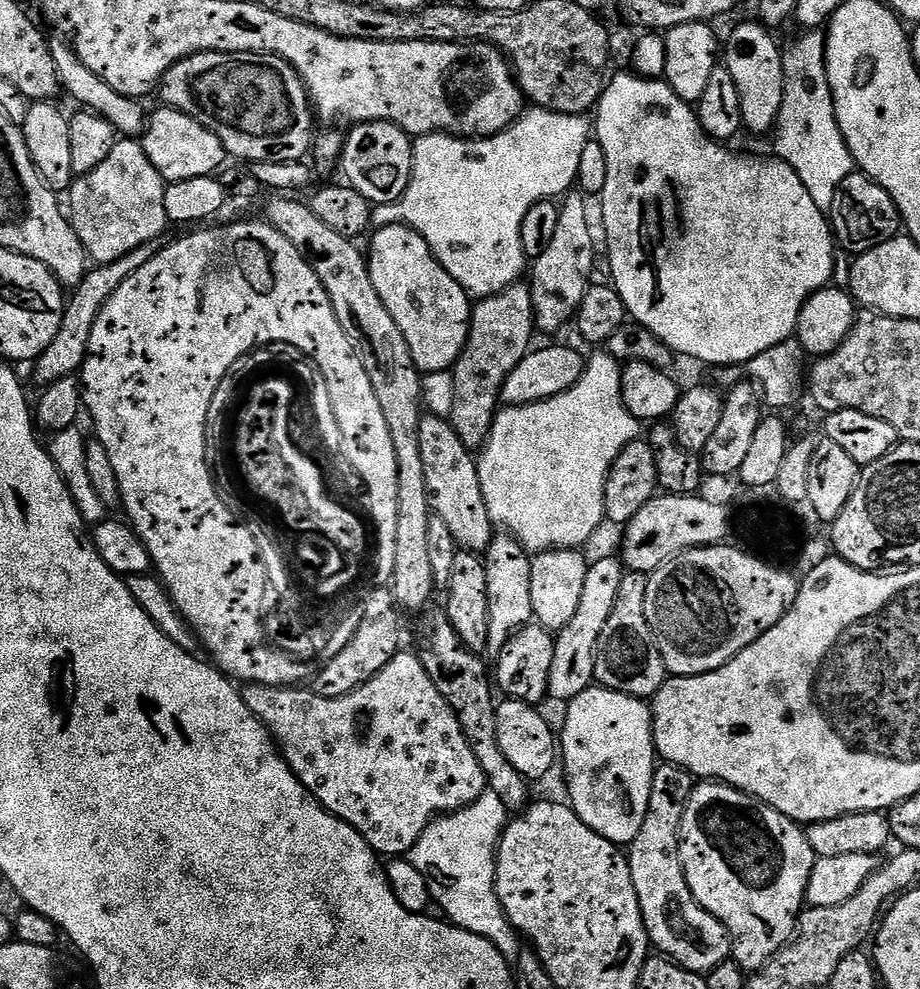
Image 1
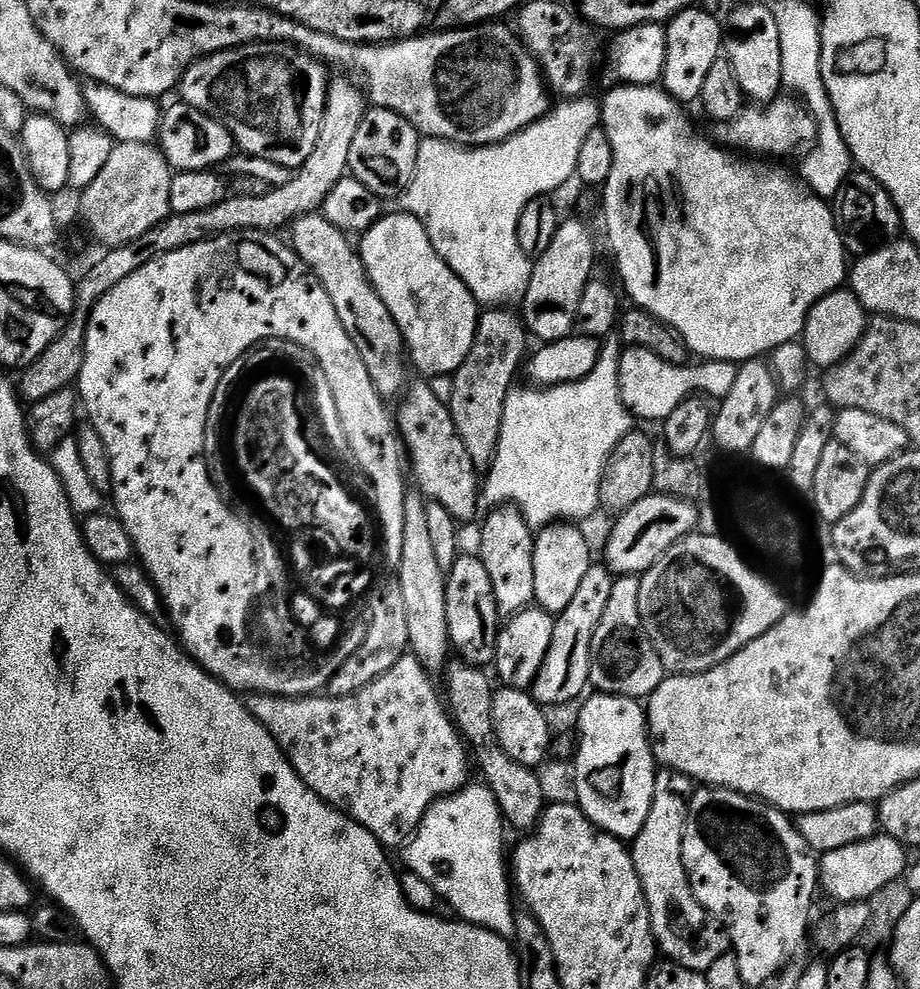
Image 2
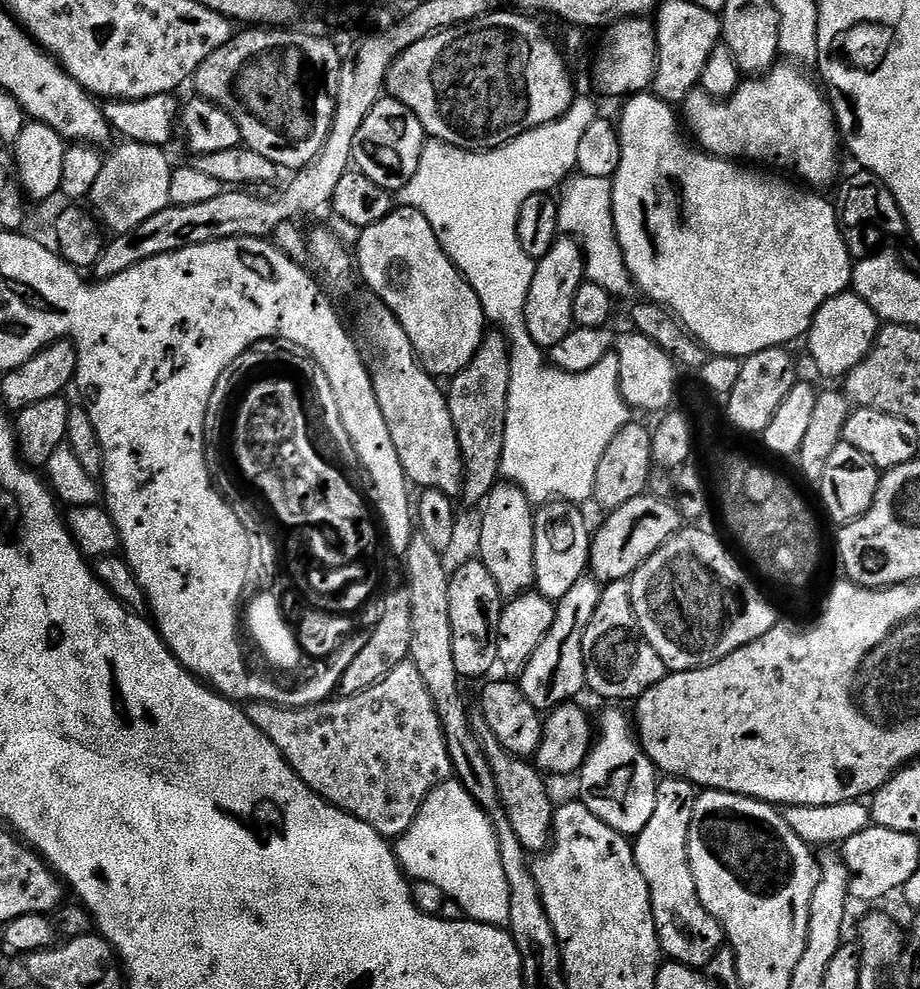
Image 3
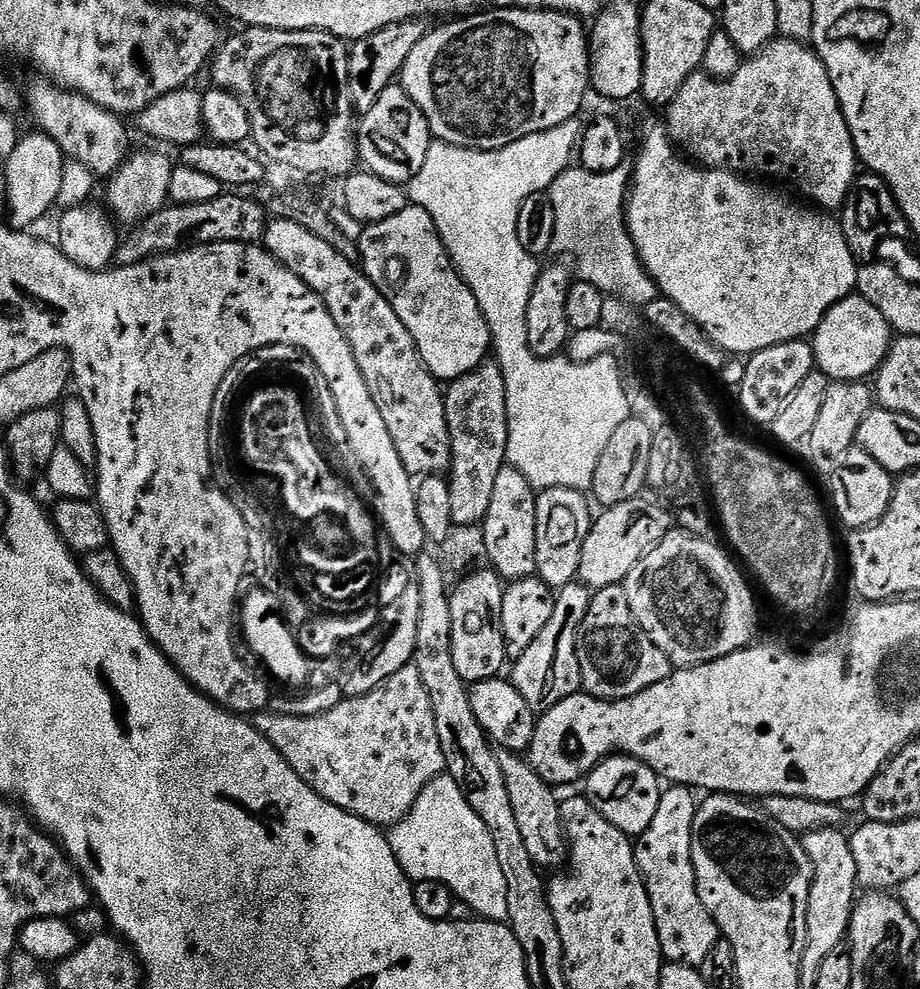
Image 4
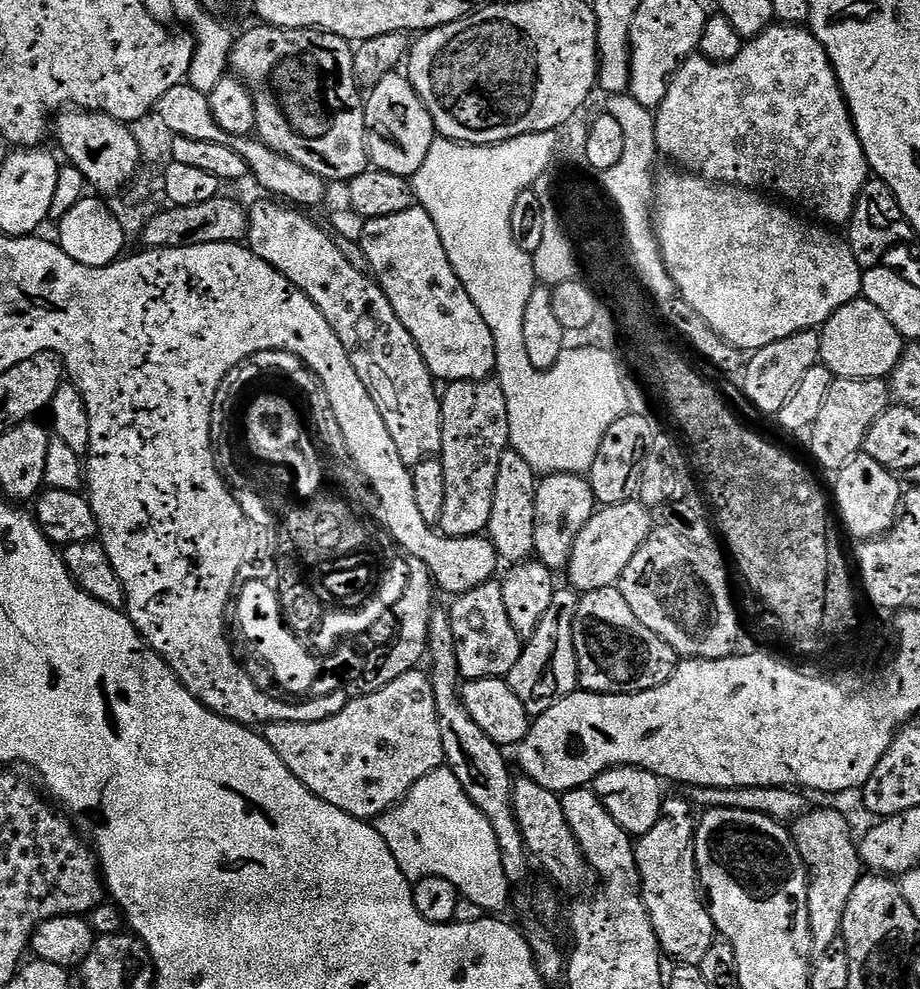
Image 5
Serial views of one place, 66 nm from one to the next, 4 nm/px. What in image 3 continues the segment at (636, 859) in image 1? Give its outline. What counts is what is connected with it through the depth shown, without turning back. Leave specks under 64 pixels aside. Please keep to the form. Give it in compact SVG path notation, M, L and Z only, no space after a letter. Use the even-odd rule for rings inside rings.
M664 776L656 786L654 815L634 837L634 847L638 870L642 870L642 878L646 878L650 890L650 906L661 953L669 961L702 970L725 943L726 937L719 922L708 913L706 906L702 906L690 870L688 835L697 795L698 789L690 781L680 776Z

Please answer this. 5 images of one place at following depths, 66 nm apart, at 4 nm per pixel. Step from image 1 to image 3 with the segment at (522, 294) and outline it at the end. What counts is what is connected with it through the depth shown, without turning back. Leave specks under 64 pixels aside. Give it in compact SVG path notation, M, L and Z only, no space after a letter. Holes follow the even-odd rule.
M492 330L485 335L484 340L478 346L474 358L462 371L452 377L447 398L450 406L450 418L454 418L454 430L458 434L458 446L460 457L464 463L464 491L462 500L468 504L483 505L488 499L490 490L501 479L500 463L502 462L502 450L504 449L504 427L506 426L506 406L510 394L510 354L508 353L508 340L503 332Z

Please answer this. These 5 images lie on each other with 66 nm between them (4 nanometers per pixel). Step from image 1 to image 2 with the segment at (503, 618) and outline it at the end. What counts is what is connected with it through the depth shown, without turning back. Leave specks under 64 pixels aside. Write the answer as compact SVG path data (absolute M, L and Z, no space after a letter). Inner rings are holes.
M496 506L484 520L480 528L480 549L478 555L482 566L486 566L486 574L490 574L490 583L494 586L494 602L498 606L501 617L507 618L536 604L534 594L534 546L536 537L531 525L526 523L524 515L515 506Z

